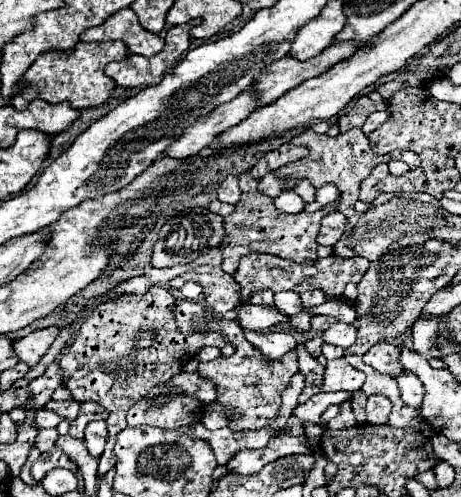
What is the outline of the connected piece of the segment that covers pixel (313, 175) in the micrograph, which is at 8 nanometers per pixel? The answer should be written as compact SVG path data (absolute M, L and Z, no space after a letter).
M352 128L348 132L330 138L328 134L316 134L314 130L304 130L300 136L292 138L292 144L308 146L310 154L302 158L302 162L292 162L290 166L282 166L276 170L276 176L282 180L282 190L292 190L302 178L310 180L312 186L322 188L324 184L336 184L341 191L340 203L354 206L360 192L360 182L372 172L372 168L380 162L388 162L388 156L376 156L370 150L368 136L360 128Z

